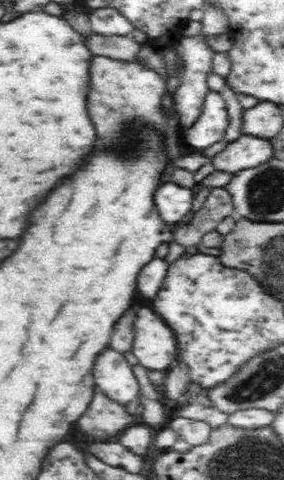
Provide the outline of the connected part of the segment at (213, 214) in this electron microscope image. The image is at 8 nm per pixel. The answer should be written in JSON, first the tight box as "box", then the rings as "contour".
{"box":[173,187,236,255],"contour":[[[225,187],[211,189],[203,206],[197,212],[193,212],[183,225],[178,225],[173,241],[184,247],[183,255],[200,254],[198,249],[198,245],[202,245],[200,237],[216,230],[220,221],[228,216],[236,216],[230,192]]]}

